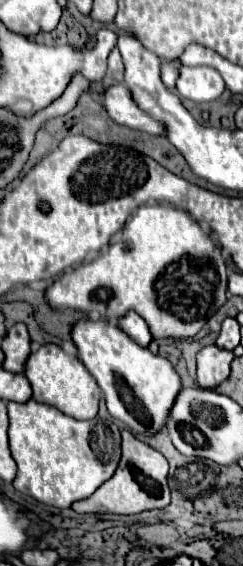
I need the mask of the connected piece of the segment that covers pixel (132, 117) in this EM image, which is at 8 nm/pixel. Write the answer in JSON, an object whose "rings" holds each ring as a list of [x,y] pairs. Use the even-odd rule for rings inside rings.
{"rings":[[[125,84],[111,86],[105,92],[105,106],[109,110],[109,116],[121,126],[127,126],[131,130],[141,130],[151,136],[167,136],[163,124],[135,104],[131,90]]]}

